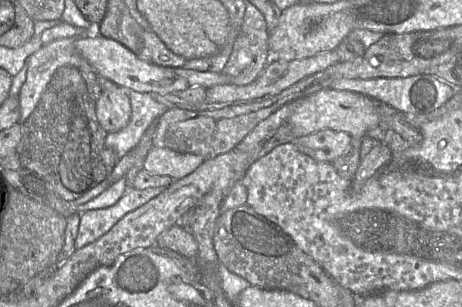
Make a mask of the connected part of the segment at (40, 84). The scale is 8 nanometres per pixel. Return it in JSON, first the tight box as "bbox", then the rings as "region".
{"bbox":[18,37,93,124],"region":[[[78,37],[61,38],[42,46],[37,52],[28,58],[28,71],[24,84],[18,94],[20,106],[19,124],[22,124],[37,106],[41,95],[50,82],[55,71],[63,66],[73,66],[79,69],[81,73],[90,73],[93,68],[89,62],[83,58],[75,47]]]}

